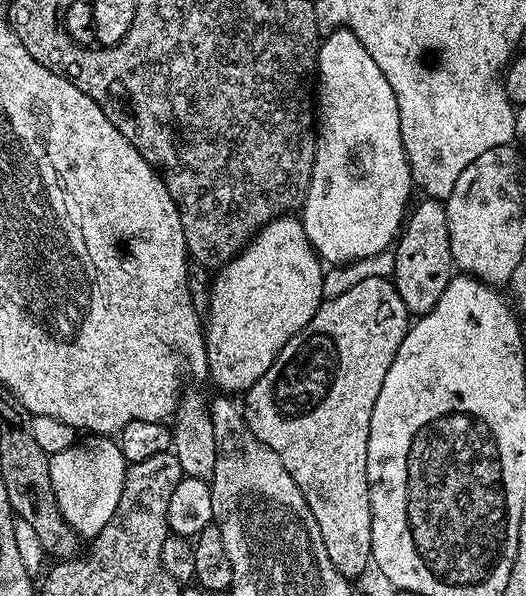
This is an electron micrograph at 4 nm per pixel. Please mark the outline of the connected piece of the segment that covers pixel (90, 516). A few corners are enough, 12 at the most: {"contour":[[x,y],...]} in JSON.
{"contour":[[113,439],[50,456],[60,514],[97,538],[120,506],[127,462]]}

